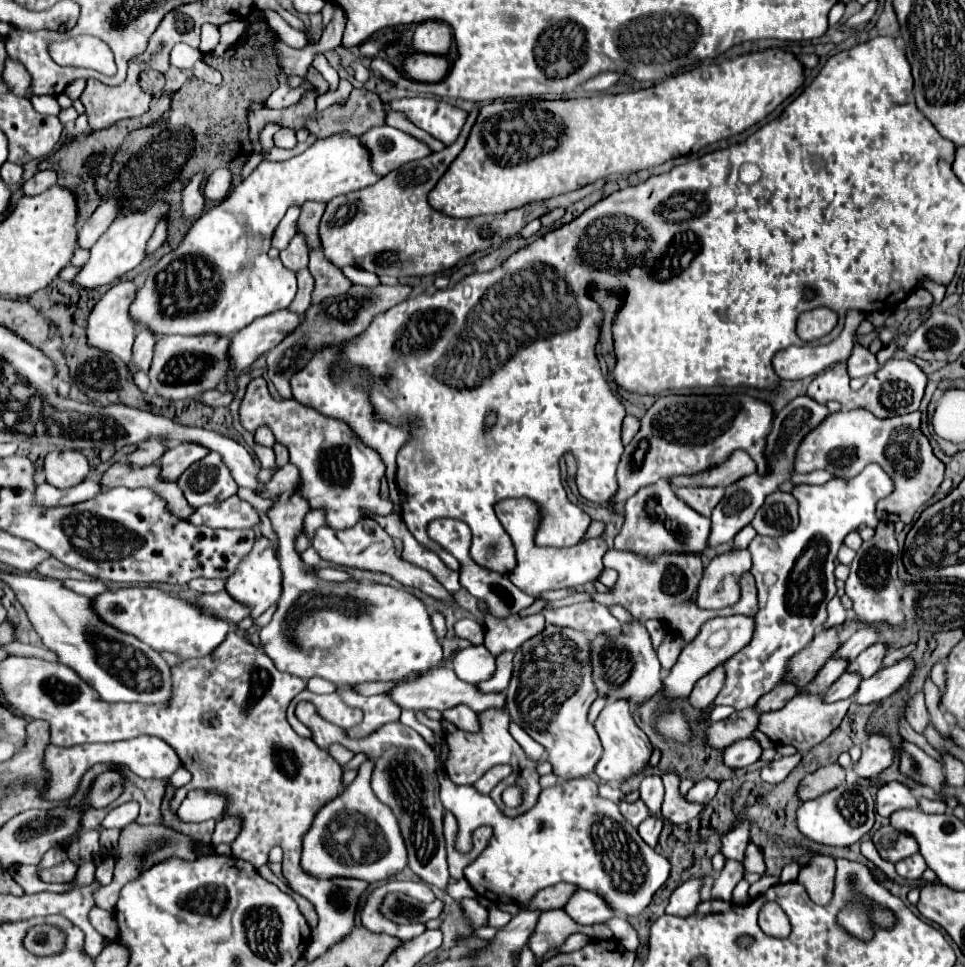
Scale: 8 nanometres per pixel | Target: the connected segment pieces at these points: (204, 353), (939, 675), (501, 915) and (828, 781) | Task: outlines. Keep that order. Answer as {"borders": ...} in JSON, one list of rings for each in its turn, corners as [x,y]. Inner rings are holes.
{"borders":[[[[219,334],[161,336],[155,346],[155,356],[149,368],[151,386],[157,390],[159,396],[167,400],[183,400],[183,398],[197,398],[205,390],[225,384],[227,374],[231,372],[229,346],[231,346],[231,336],[219,336]]],[[[939,660],[939,662],[933,666],[933,670],[931,670],[931,680],[933,680],[933,684],[939,688],[939,696],[943,696],[943,692],[945,692],[945,662],[943,662],[943,660]]],[[[491,906],[489,908],[489,926],[493,928],[503,928],[505,924],[509,924],[509,914],[507,912],[501,912],[497,906]]],[[[827,764],[823,768],[819,768],[817,772],[809,774],[801,782],[797,794],[799,794],[801,800],[809,800],[809,798],[815,798],[815,796],[825,794],[827,790],[833,790],[843,780],[845,780],[845,770],[839,764]]]]}

